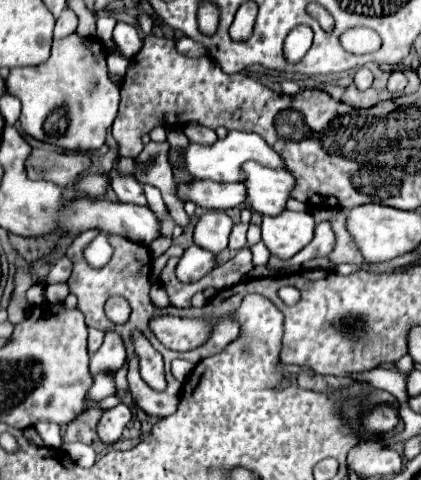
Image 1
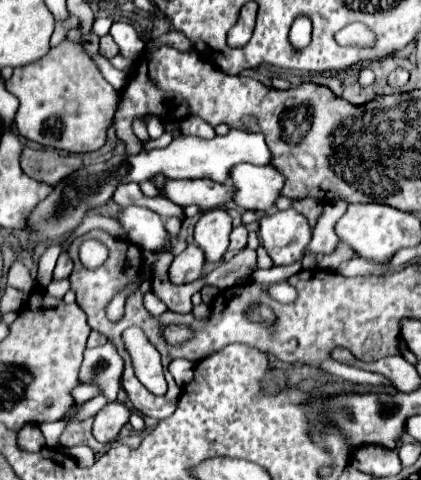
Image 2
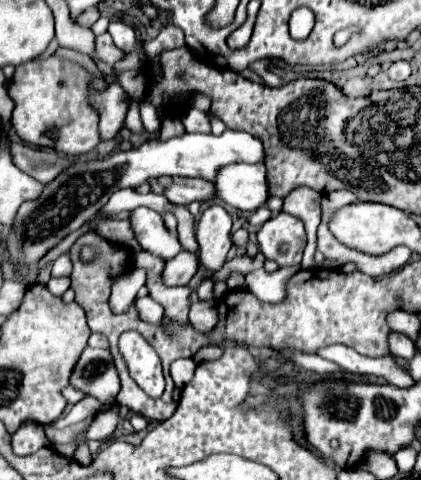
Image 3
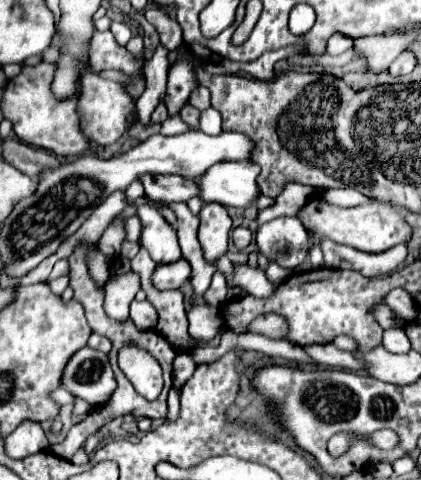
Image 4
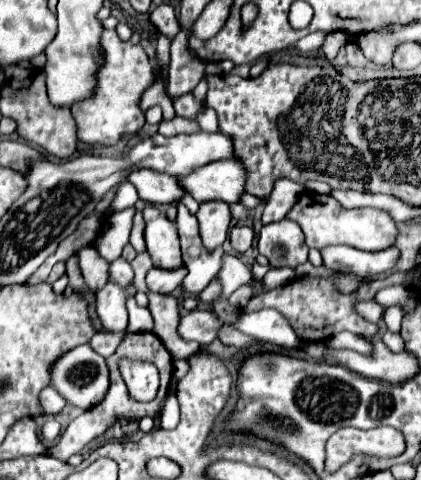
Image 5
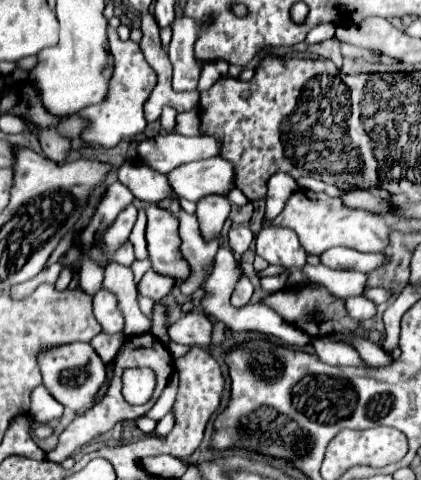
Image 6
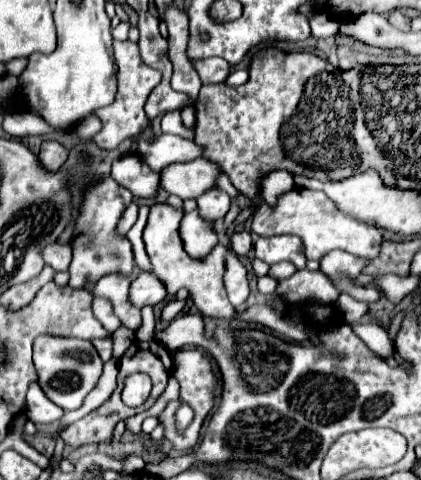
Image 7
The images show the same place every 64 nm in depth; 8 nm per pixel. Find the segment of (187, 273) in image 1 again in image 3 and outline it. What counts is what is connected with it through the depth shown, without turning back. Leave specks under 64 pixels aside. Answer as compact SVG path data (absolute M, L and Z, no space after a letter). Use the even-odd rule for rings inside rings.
M182 250L172 260L166 262L164 284L168 284L168 286L186 286L192 280L192 276L198 272L198 268L200 268L198 252Z

